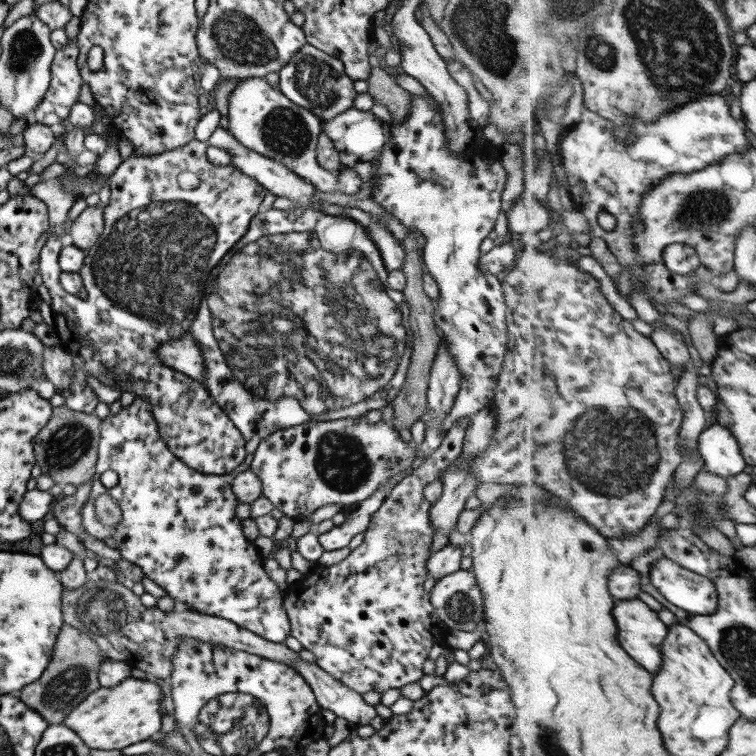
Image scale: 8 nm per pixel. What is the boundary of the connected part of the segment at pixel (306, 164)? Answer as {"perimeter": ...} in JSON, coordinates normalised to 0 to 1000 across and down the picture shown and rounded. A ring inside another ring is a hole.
{"perimeter":[[[349,103],[323,104],[311,112],[300,131],[299,155],[300,172],[316,190],[377,218],[380,224],[385,224],[388,229],[401,234],[403,239],[409,239],[430,257],[438,257],[438,254],[450,257],[443,229],[427,225],[417,209],[425,160],[409,146],[380,132],[372,120],[362,119]]]}

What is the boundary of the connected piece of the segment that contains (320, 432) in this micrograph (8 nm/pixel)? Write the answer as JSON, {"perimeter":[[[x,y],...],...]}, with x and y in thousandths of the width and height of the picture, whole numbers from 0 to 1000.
{"perimeter":[[[480,552],[456,553],[454,556],[435,556],[435,558],[409,557],[393,563],[358,571],[358,574],[351,577],[351,579],[348,579],[348,582],[345,582],[345,585],[337,591],[337,595],[335,597],[335,606],[327,620],[329,620],[332,626],[337,626],[345,644],[345,656],[353,659],[353,661],[361,667],[361,672],[369,673],[374,681],[382,685],[388,685],[388,683],[406,684],[414,676],[418,676],[419,672],[433,669],[433,667],[446,667],[446,669],[456,675],[464,669],[470,669],[470,667],[475,664],[480,664],[480,661],[483,661],[483,659],[488,659],[496,648],[500,648],[504,643],[509,643],[509,640],[512,640],[512,635],[515,635],[517,630],[522,630],[522,627],[528,627],[528,624],[533,624],[533,622],[541,622],[541,616],[544,616],[546,606],[550,606],[549,595],[552,594],[553,591],[546,581],[542,581],[541,586],[533,585],[533,582],[528,578],[528,573],[525,573],[520,565],[512,563],[512,561],[505,557],[496,558],[495,561],[487,561]]]}

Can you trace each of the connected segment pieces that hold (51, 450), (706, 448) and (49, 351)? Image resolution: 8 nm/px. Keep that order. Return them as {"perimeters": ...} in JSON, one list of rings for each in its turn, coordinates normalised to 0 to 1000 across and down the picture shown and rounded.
{"perimeters":[[[[70,540],[65,557],[42,582],[44,606],[54,626],[65,628],[70,640],[112,640],[126,627],[127,598],[132,578],[132,556],[123,546],[98,545],[86,540]]],[[[940,560],[927,573],[925,598],[933,608],[933,620],[956,632],[975,630],[988,619],[978,583],[951,560]]],[[[78,455],[70,459],[60,459],[57,466],[57,492],[60,500],[71,511],[71,516],[86,516],[94,511],[97,503],[97,475],[82,463]]]]}

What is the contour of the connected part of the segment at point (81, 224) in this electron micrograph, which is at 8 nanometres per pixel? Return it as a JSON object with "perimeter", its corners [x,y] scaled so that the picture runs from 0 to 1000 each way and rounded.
{"perimeter":[[[115,272],[94,295],[89,320],[112,332],[131,315],[136,299],[134,275]]]}

